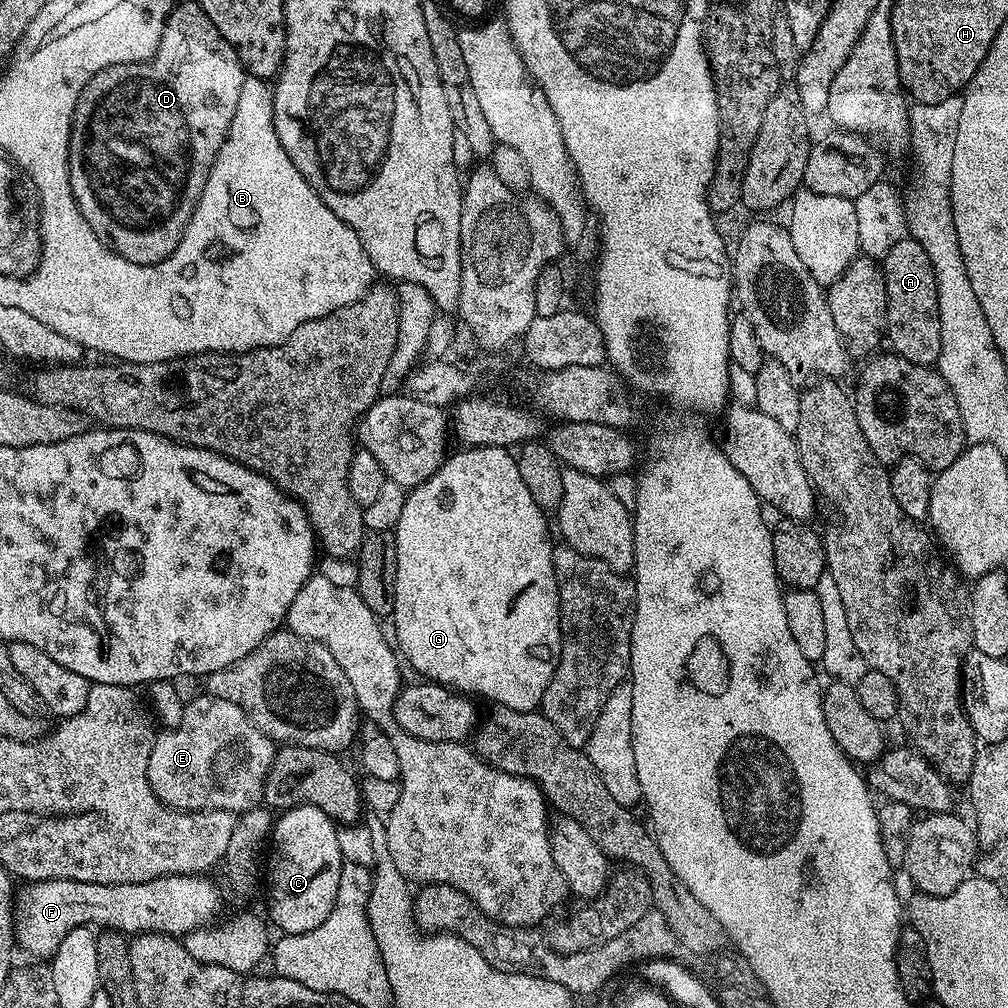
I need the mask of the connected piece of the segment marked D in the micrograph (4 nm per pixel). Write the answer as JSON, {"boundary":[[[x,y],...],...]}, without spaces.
{"boundary":[[[194,2],[177,3],[168,13],[158,42],[158,50],[149,60],[143,60],[140,64],[115,64],[89,78],[72,115],[72,133],[68,147],[70,190],[74,194],[74,202],[78,210],[82,210],[82,218],[86,218],[90,230],[94,230],[96,237],[111,252],[116,252],[135,264],[161,264],[176,249],[178,242],[184,236],[188,219],[192,216],[197,202],[200,201],[200,195],[206,186],[206,178],[210,174],[210,166],[222,142],[228,136],[233,118],[236,117],[234,106],[238,106],[238,94],[242,94],[242,82],[245,78],[244,63],[238,58],[234,46],[230,46],[230,42],[226,42],[226,38],[218,34],[218,26],[214,26],[214,22],[206,18],[206,10],[202,10],[202,6]]]}

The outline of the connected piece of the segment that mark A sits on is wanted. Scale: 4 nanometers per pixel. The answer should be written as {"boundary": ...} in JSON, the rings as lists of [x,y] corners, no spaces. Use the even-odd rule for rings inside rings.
{"boundary":[[[905,238],[894,242],[890,250],[882,257],[884,281],[886,282],[886,322],[884,330],[886,340],[890,343],[891,351],[897,356],[906,358],[915,364],[925,366],[935,365],[942,350],[942,326],[938,318],[938,286],[934,282],[934,266],[930,266],[930,258],[926,250],[918,246],[918,242],[911,238]]]}

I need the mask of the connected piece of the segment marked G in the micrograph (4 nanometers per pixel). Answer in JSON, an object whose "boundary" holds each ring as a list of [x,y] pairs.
{"boundary":[[[468,446],[460,451],[464,452],[453,451],[433,476],[408,492],[406,506],[402,506],[402,518],[398,518],[396,523],[394,535],[398,550],[398,570],[394,610],[390,617],[390,623],[396,627],[394,644],[406,664],[408,659],[409,666],[414,671],[421,672],[425,681],[443,684],[461,694],[477,692],[478,695],[493,700],[493,705],[502,708],[535,712],[542,702],[542,694],[546,694],[546,686],[560,657],[560,595],[552,561],[554,540],[548,537],[548,520],[544,517],[547,515],[545,509],[534,502],[534,494],[526,490],[526,482],[522,482],[522,474],[518,474],[516,457],[509,449]]]}

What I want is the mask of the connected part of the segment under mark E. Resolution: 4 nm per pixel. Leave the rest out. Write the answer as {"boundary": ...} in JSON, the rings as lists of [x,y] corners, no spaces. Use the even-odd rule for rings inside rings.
{"boundary":[[[201,694],[196,696],[193,700],[189,699],[184,706],[184,713],[182,714],[182,722],[178,722],[176,728],[164,728],[161,731],[161,736],[151,741],[148,750],[148,781],[152,787],[152,794],[160,799],[164,804],[170,808],[178,808],[181,812],[207,812],[208,810],[226,810],[233,814],[243,814],[249,808],[257,807],[261,803],[264,795],[264,779],[270,770],[270,766],[274,762],[276,753],[278,751],[277,745],[271,738],[268,737],[259,726],[253,722],[252,717],[245,714],[242,706],[238,706],[234,702],[230,702],[224,696],[210,696]]]}

